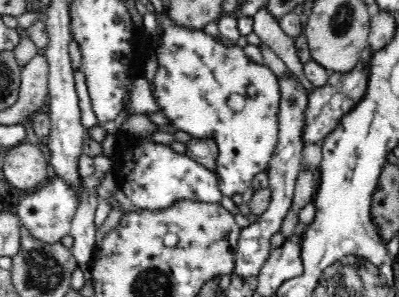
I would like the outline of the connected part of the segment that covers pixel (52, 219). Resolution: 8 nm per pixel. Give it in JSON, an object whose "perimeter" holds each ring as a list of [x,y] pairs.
{"perimeter":[[[56,175],[48,181],[48,184],[34,193],[27,194],[17,203],[16,215],[38,239],[48,243],[59,242],[61,237],[70,234],[71,220],[78,202],[76,187],[70,181],[64,181],[64,177]]]}

